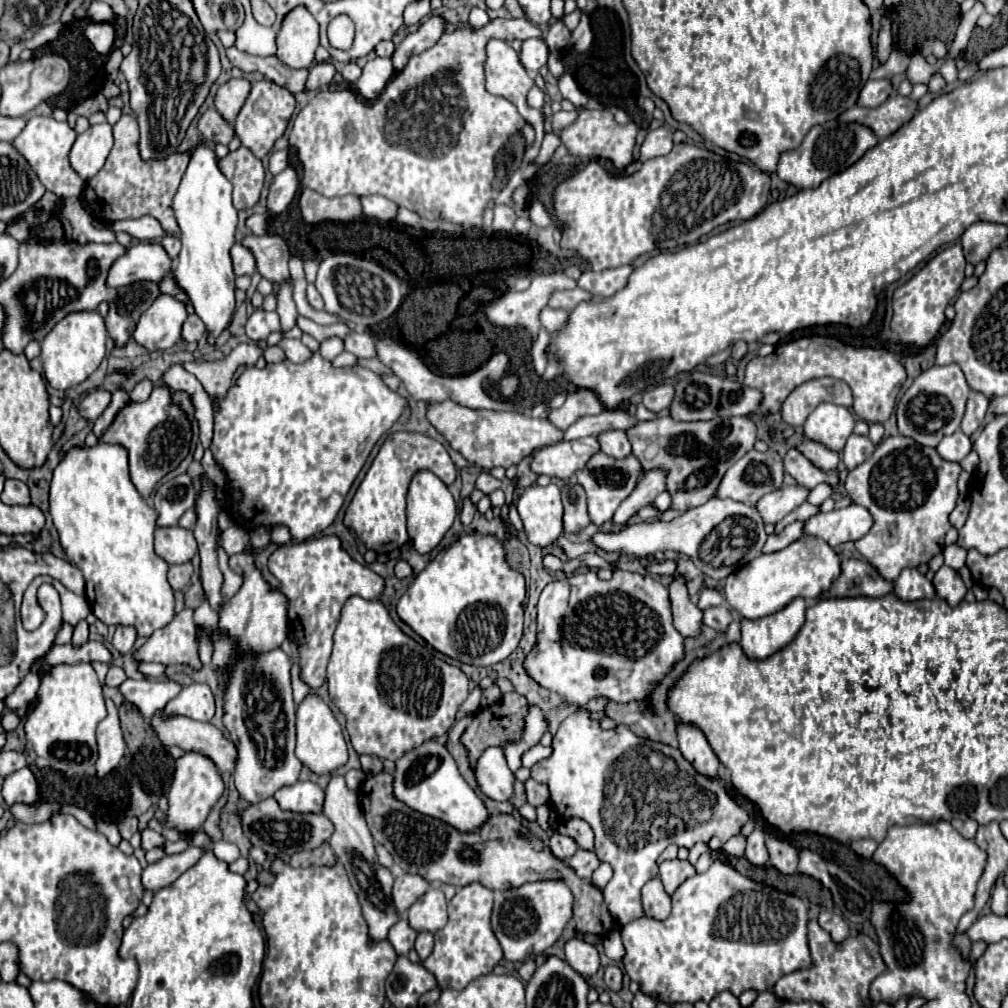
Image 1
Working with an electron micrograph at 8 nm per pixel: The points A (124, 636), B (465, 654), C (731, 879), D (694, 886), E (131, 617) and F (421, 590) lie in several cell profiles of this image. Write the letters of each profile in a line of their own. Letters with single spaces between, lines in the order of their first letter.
A
B F
C D
E

